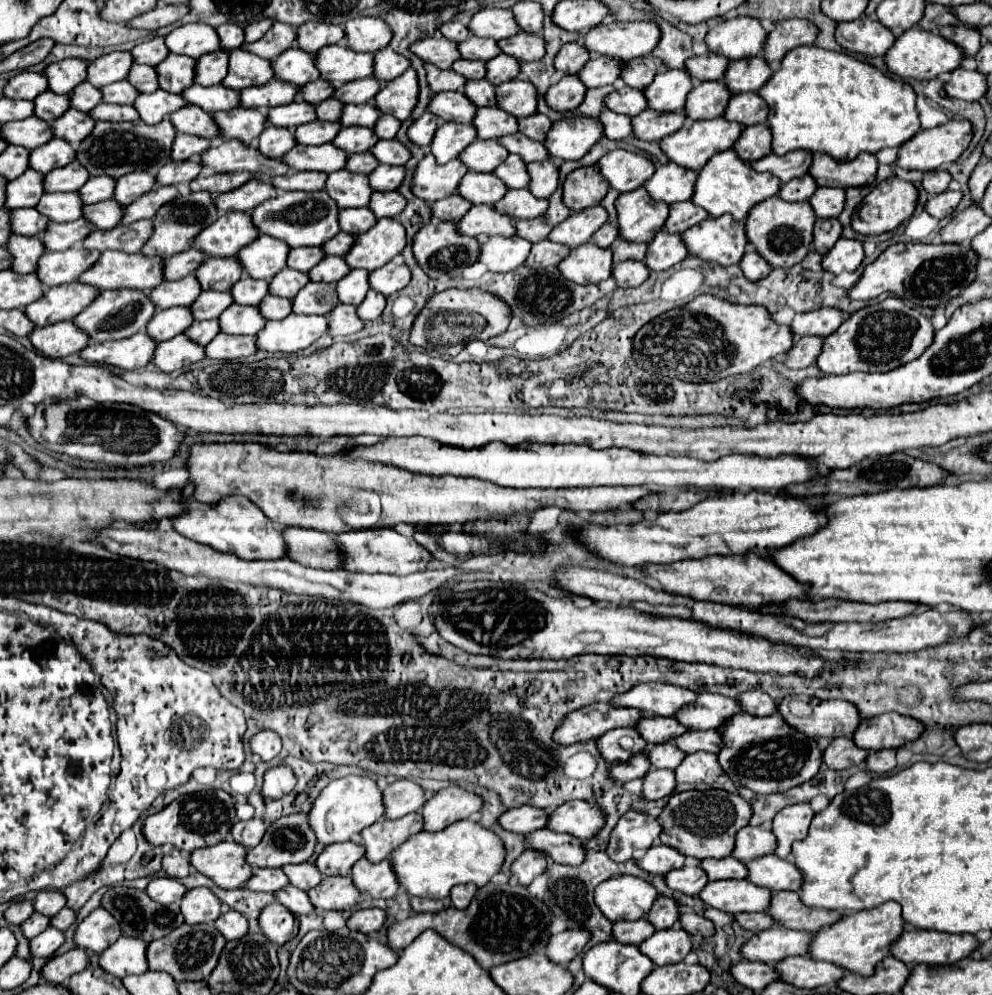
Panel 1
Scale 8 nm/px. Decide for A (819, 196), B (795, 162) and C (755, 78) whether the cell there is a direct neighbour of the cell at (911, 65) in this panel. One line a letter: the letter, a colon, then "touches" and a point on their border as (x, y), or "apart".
A: apart
B: apart
C: apart

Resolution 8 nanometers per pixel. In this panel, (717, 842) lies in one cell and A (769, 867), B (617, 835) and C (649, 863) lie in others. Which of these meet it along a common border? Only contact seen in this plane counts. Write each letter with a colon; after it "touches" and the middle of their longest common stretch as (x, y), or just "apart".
A: apart
B: touches (661, 829)
C: touches (672, 847)

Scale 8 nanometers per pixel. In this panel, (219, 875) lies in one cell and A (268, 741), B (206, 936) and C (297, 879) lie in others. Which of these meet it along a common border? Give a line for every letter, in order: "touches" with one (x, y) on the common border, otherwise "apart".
A: apart
B: apart
C: apart

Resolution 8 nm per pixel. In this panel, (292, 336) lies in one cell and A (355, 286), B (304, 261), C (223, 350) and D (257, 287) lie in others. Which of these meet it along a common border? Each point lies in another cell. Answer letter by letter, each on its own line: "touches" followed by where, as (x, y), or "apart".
A: apart
B: apart
C: touches (254, 343)
D: apart

